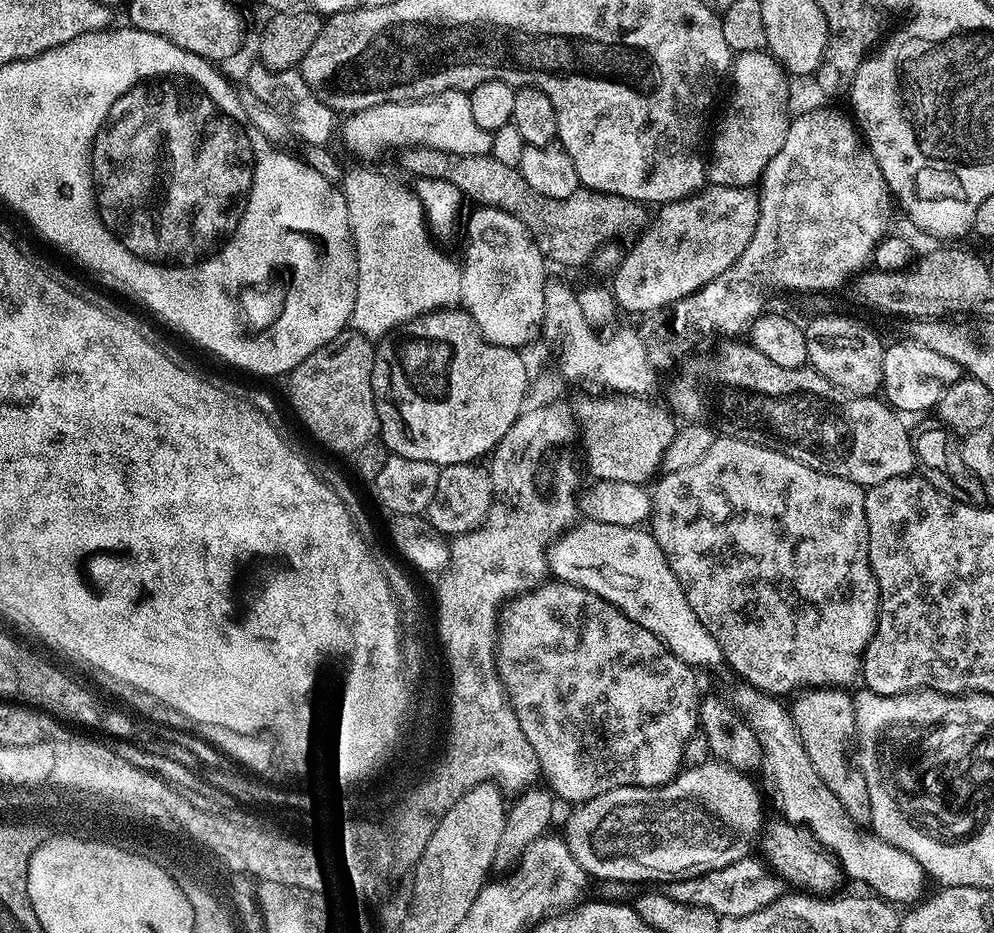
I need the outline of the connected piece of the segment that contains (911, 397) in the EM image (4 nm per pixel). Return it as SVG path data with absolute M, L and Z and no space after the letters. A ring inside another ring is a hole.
M918 343L888 344L881 360L883 376L882 396L889 408L897 413L920 412L923 408L935 409L937 397L949 384L961 379L962 369L950 358L934 354L934 350L924 348Z

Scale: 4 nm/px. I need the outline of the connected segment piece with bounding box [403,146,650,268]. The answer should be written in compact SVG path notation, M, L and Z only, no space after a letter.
M423 146L404 154L404 164L413 172L413 177L425 176L450 182L460 191L461 197L468 199L469 196L473 205L500 208L510 213L528 227L528 235L549 261L557 260L572 268L586 263L592 252L599 253L615 232L621 232L624 236L631 232L639 233L650 220L650 212L645 205L621 196L606 196L603 192L578 190L570 194L570 198L546 198L530 190L519 168L502 166L502 162L491 154L454 154Z

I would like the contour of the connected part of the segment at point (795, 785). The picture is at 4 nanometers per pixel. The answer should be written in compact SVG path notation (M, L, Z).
M755 690L749 691L748 712L746 719L760 737L760 745L764 748L766 768L772 771L772 780L780 791L780 804L784 807L783 819L789 824L807 828L825 852L835 857L840 865L841 873L860 884L865 884L867 891L873 896L887 901L893 906L912 906L925 895L926 877L922 866L910 858L898 846L890 846L881 836L871 831L862 831L861 825L855 824L846 814L842 802L834 798L833 792L826 790L826 782L818 778L818 770L814 770L814 762L806 754L802 742L796 733L791 713L784 708L779 699Z

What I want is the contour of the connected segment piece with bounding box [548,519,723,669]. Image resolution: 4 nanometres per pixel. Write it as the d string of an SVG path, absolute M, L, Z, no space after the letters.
M585 519L552 541L548 549L548 567L557 581L606 598L606 602L622 610L626 618L638 622L642 630L649 630L676 657L693 668L712 668L723 663L717 640L692 611L681 583L670 570L651 531Z

